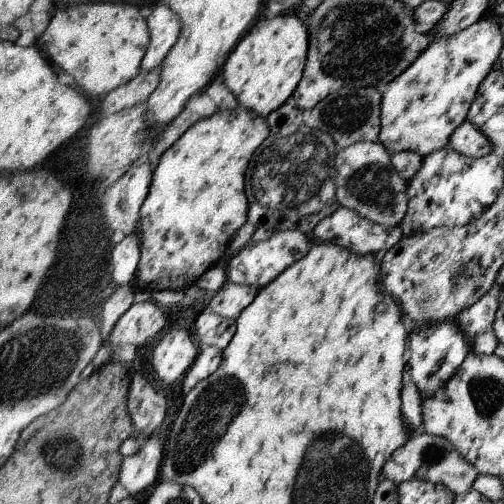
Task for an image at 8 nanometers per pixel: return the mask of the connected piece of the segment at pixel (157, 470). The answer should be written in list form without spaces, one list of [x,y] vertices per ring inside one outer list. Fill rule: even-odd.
[[[152,433],[135,454],[124,457],[123,470],[120,471],[120,484],[135,497],[138,492],[144,492],[148,486],[154,486],[158,474],[161,474],[162,462],[161,435]]]

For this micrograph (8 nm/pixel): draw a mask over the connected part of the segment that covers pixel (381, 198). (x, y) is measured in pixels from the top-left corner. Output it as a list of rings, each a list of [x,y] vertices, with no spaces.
[[[378,141],[354,143],[339,152],[336,168],[339,174],[336,188],[340,206],[352,209],[385,227],[394,227],[402,222],[410,206],[410,184],[399,175],[392,162],[392,154],[385,145]]]

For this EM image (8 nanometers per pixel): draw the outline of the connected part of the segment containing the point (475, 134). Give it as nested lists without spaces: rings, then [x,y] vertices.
[[[468,120],[453,133],[449,142],[449,146],[456,149],[456,152],[473,159],[480,159],[494,152],[494,146],[487,136]]]

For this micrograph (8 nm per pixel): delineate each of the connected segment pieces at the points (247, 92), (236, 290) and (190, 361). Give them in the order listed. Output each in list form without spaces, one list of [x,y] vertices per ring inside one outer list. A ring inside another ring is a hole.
[[[281,13],[270,20],[264,18],[256,22],[256,28],[252,28],[248,36],[243,36],[242,42],[231,52],[230,58],[224,63],[220,78],[238,99],[240,106],[253,110],[260,116],[268,116],[282,107],[298,90],[299,83],[302,82],[300,78],[303,78],[302,70],[306,70],[304,62],[307,62],[308,53],[310,53],[310,36],[302,20],[295,14]]]
[[[226,281],[209,303],[208,310],[222,318],[236,320],[242,310],[253,303],[259,289]]]
[[[171,330],[152,348],[150,364],[162,382],[172,384],[190,370],[198,356],[198,346],[185,330]]]

